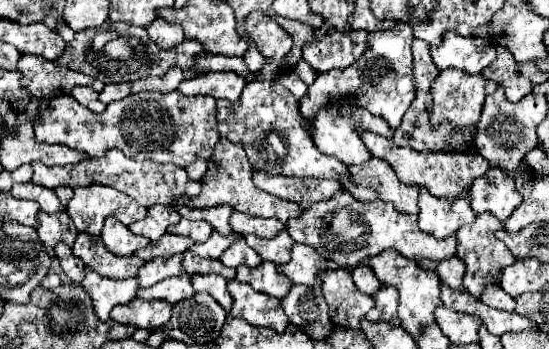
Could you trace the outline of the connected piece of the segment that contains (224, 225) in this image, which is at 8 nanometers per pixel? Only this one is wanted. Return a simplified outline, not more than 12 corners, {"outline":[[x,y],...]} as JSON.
{"outline":[[174,207],[184,219],[208,221],[222,235],[232,233],[228,219],[234,209]]}

